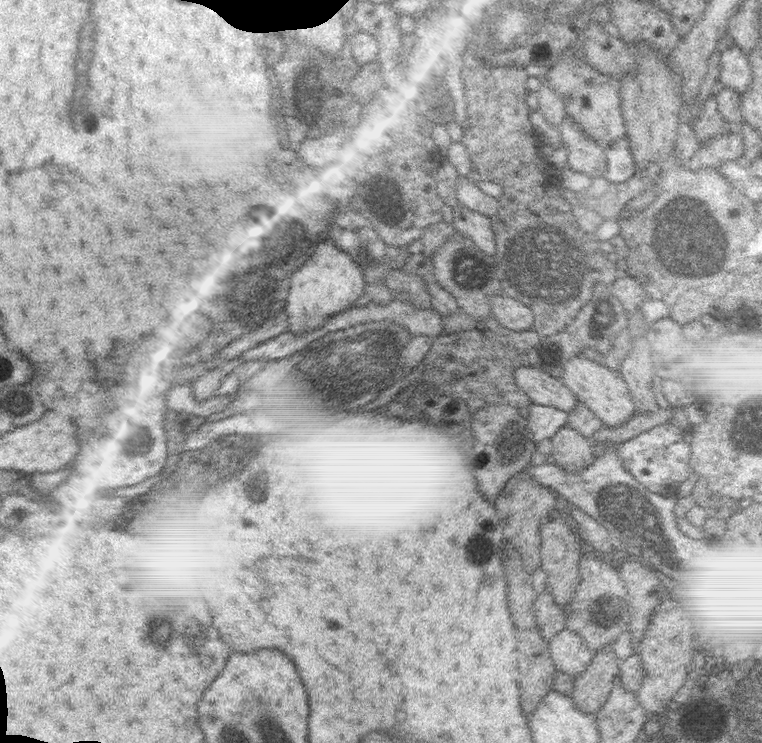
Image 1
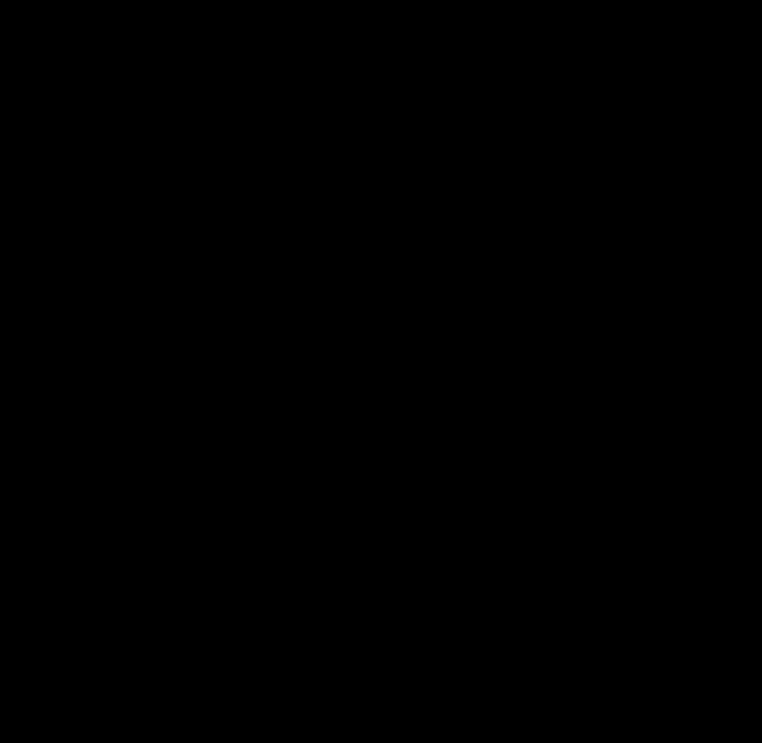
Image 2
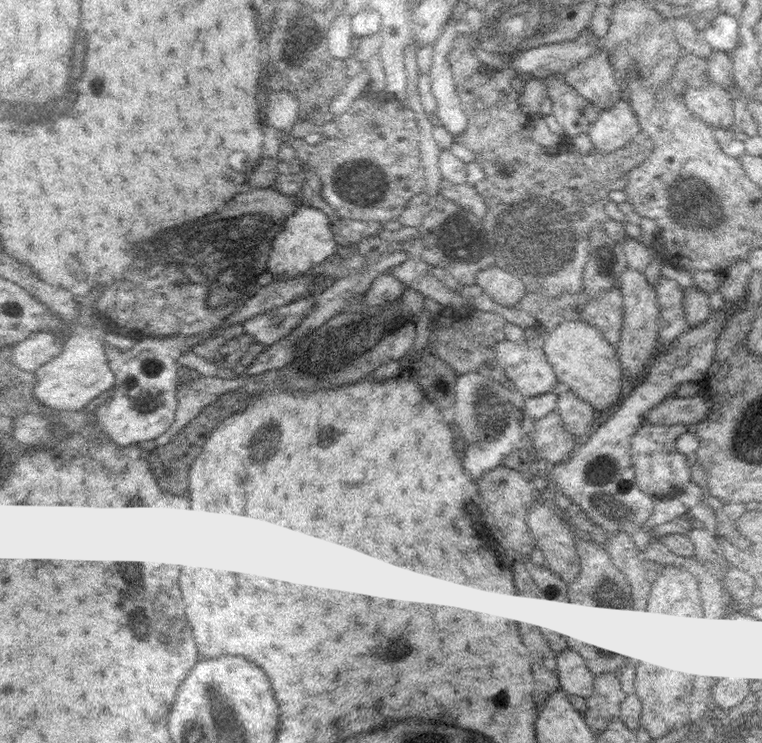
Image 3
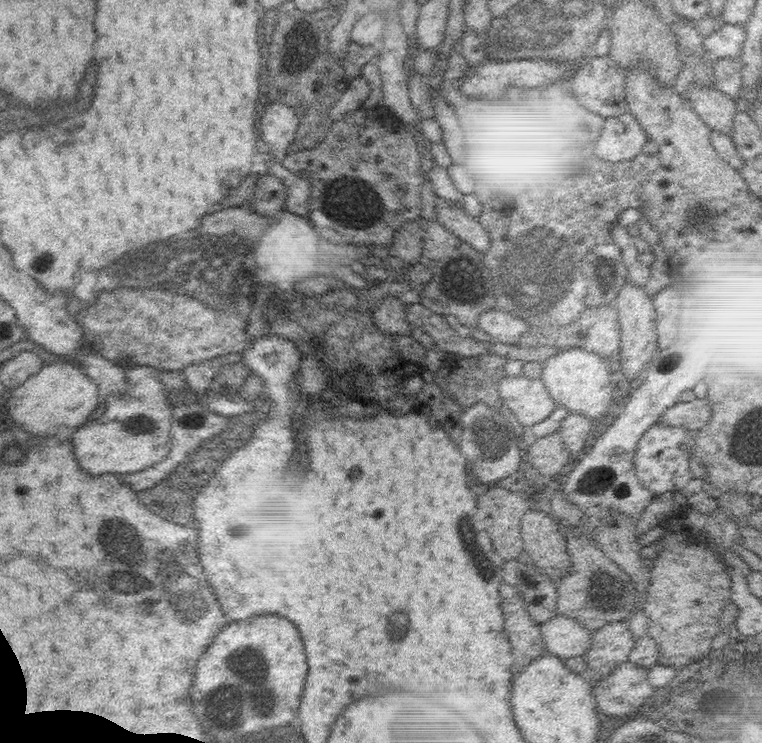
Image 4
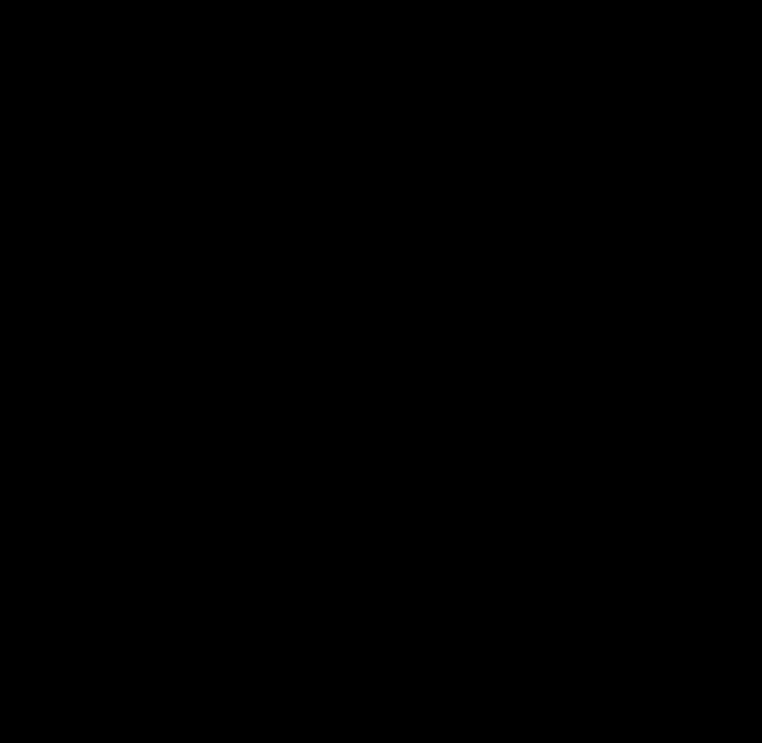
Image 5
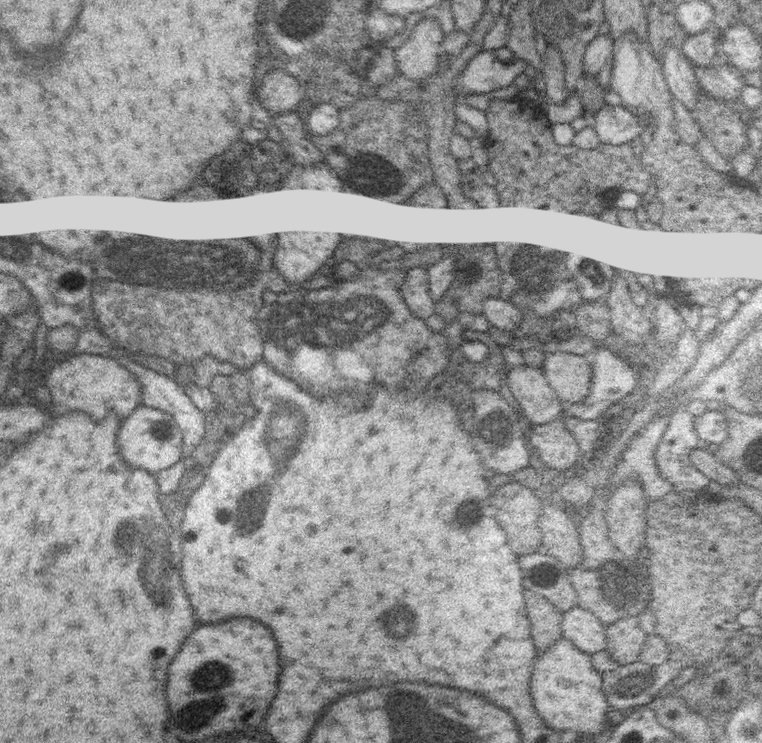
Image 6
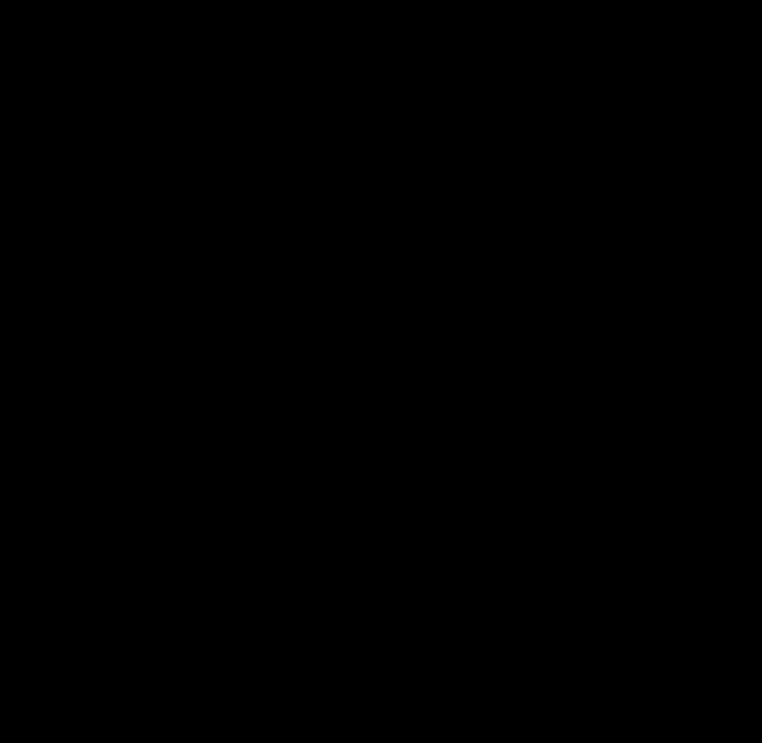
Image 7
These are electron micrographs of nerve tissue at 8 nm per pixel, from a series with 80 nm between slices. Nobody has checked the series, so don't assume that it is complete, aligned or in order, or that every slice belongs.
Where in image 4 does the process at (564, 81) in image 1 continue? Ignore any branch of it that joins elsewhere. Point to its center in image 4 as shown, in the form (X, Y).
(600, 87)

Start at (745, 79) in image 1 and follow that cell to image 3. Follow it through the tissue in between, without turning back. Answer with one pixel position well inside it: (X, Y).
(722, 35)

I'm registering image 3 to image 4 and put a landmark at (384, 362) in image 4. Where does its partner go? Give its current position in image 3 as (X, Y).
(381, 317)

